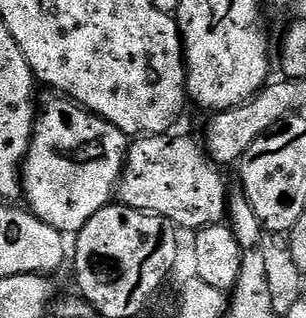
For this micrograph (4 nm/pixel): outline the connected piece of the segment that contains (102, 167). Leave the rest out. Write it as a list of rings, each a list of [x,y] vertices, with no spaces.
[[[61,96],[50,97],[54,98],[48,99],[43,106],[41,103],[40,113],[34,119],[30,151],[22,163],[22,193],[30,213],[44,220],[44,224],[56,228],[63,236],[74,236],[84,228],[84,224],[88,224],[88,220],[92,220],[92,216],[96,216],[96,212],[111,205],[126,162],[128,135],[77,102]]]

